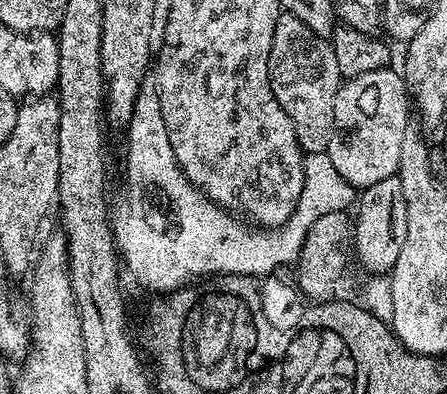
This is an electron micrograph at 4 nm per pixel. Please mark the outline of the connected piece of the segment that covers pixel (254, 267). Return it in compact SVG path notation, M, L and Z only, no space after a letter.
M143 88L136 99L132 119L126 133L126 206L112 221L116 248L121 260L130 268L130 273L146 289L161 295L180 290L187 283L200 279L205 270L217 270L222 275L270 275L277 265L297 262L302 255L302 245L312 224L332 211L344 211L355 204L357 190L347 183L324 153L309 153L303 158L305 173L297 207L288 220L279 227L273 227L268 234L246 233L241 226L235 226L230 217L220 213L202 200L200 191L182 174L172 155L172 143L168 143L168 127L164 127L164 115L160 111L160 99L153 88Z

